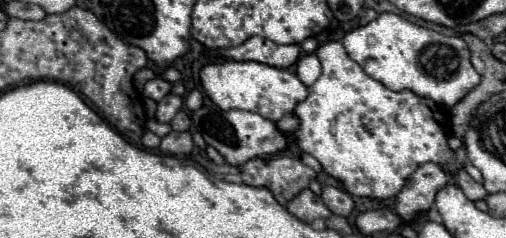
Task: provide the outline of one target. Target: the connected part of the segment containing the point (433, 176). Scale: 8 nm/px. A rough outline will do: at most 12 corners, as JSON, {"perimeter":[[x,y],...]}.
{"perimeter":[[438,164],[420,166],[396,196],[396,212],[412,222],[446,184]]}

